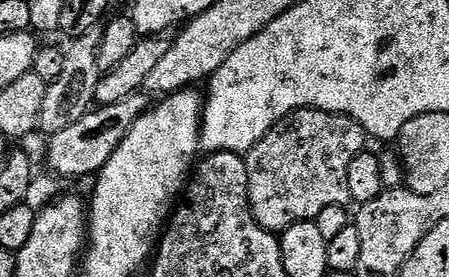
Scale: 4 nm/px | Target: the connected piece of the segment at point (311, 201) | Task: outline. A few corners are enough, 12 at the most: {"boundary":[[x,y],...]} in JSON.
{"boundary":[[325,110],[289,114],[245,156],[269,233],[351,201],[369,137]]}

